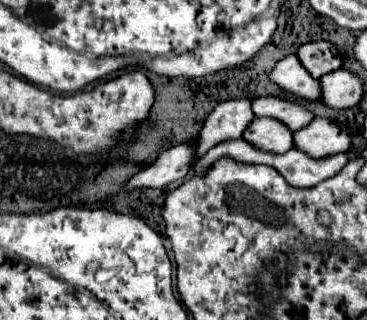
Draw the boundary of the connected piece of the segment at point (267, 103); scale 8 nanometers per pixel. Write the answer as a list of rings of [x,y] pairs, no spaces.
[[[280,96],[256,98],[252,102],[252,110],[258,118],[266,116],[266,118],[276,118],[276,120],[284,122],[292,132],[304,128],[314,118],[314,114],[308,108],[304,108],[302,104],[290,102],[290,100],[280,98]]]

